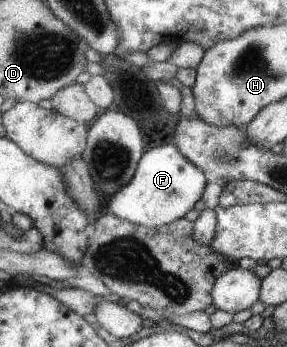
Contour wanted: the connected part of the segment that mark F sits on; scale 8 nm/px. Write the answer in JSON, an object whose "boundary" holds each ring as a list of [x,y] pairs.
{"boundary":[[[175,142],[152,148],[140,160],[137,174],[115,196],[105,199],[105,211],[133,224],[165,227],[186,217],[201,200],[209,176],[193,164]]]}

